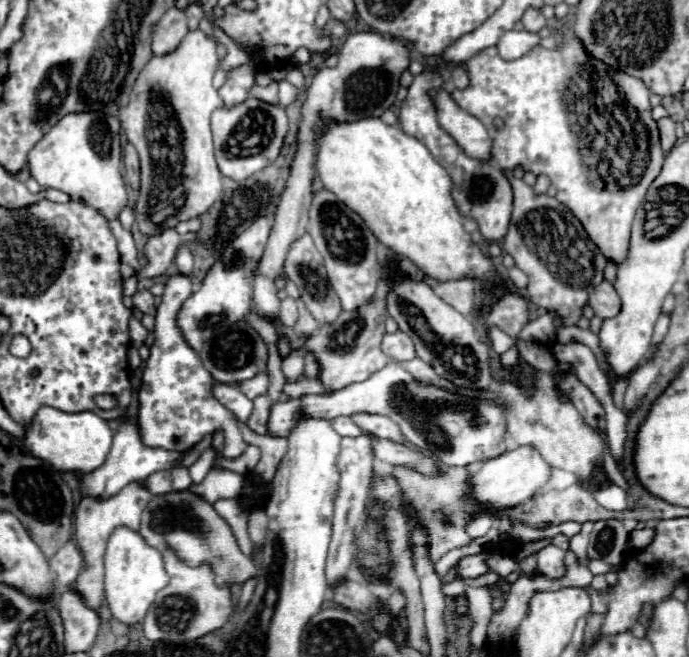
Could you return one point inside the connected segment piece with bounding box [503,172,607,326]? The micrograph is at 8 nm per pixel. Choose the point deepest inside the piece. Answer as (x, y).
(548, 243)

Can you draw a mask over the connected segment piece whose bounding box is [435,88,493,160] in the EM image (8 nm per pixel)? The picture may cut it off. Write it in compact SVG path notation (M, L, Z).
M439 88L435 98L439 126L463 148L463 152L477 160L491 160L491 138L487 128L469 112L461 110L445 88Z

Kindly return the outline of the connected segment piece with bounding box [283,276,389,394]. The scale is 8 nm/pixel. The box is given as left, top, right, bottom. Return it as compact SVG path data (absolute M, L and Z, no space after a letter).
M379 276L377 292L369 304L359 306L353 312L341 312L339 320L335 320L333 324L321 326L311 338L307 338L299 348L295 348L283 360L285 380L297 382L305 376L305 358L309 354L313 354L317 364L319 364L319 376L317 378L319 378L319 382L323 382L325 394L333 394L333 392L349 386L349 384L363 382L371 374L375 374L379 368L383 368L389 362L387 356L383 356L383 352L379 348L381 338L385 334L385 316L387 316L385 298L387 298L387 294L389 294L389 278Z

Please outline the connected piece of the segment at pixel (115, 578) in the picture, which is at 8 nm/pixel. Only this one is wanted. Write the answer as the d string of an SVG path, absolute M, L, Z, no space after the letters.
M121 526L111 534L105 552L105 598L111 614L119 622L129 626L143 622L155 594L167 586L167 580L169 576L163 568L161 552L151 548L139 532Z

